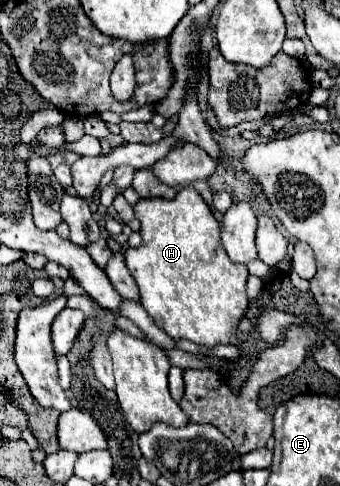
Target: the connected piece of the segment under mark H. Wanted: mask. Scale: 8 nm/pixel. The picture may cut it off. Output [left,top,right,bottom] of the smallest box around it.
[126,186,248,348]

